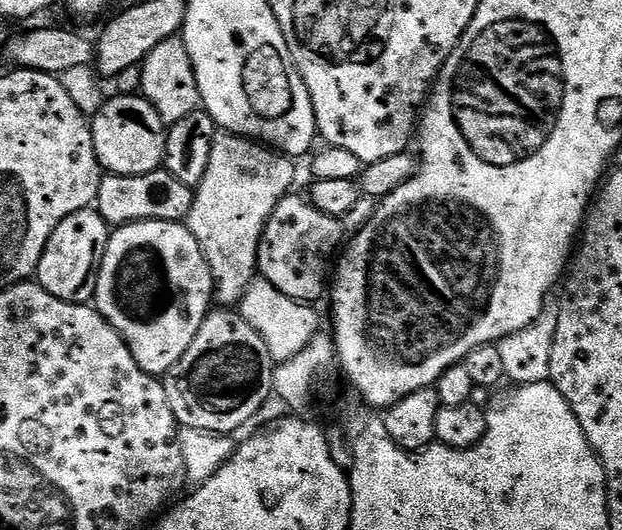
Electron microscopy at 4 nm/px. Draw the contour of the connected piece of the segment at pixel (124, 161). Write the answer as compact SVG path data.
M140 94L106 98L97 114L92 116L93 140L102 172L111 175L142 175L162 170L165 162L167 125L156 109Z

